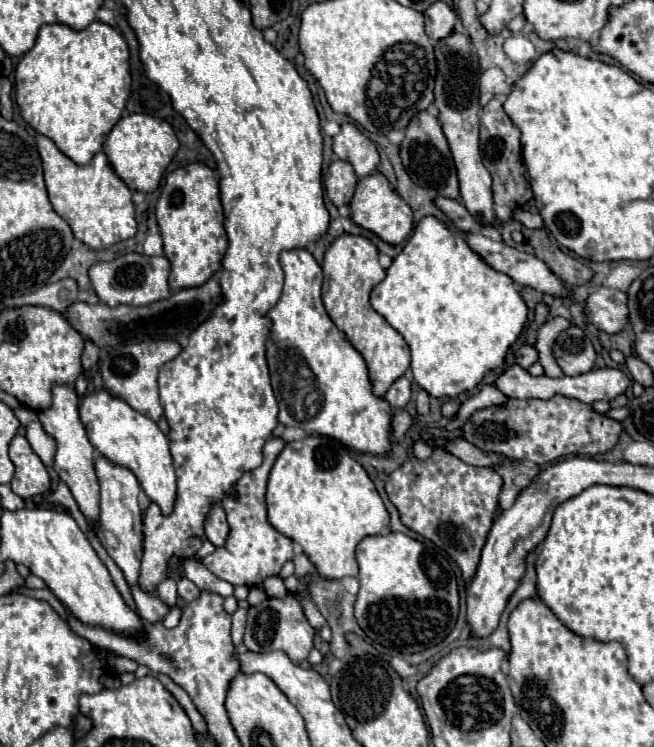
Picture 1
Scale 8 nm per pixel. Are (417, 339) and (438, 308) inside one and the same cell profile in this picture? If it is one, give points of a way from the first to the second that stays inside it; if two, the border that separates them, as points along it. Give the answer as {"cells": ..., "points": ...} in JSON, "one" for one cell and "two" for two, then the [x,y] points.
{"cells":"one","points":[[428,320]]}

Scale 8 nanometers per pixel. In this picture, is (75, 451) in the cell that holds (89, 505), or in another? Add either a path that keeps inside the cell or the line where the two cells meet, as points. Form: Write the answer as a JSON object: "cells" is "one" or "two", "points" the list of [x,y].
{"cells":"one","points":[[89,495]]}

